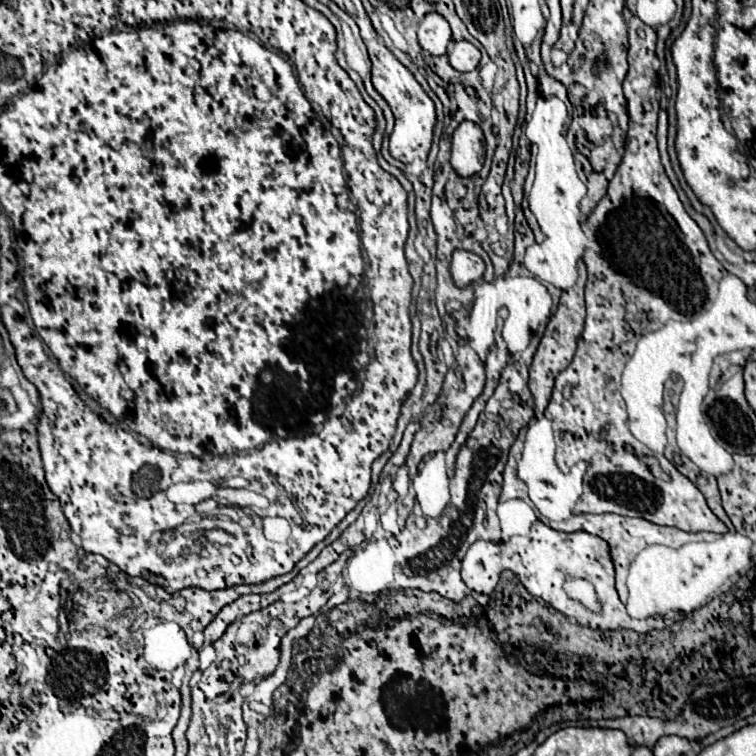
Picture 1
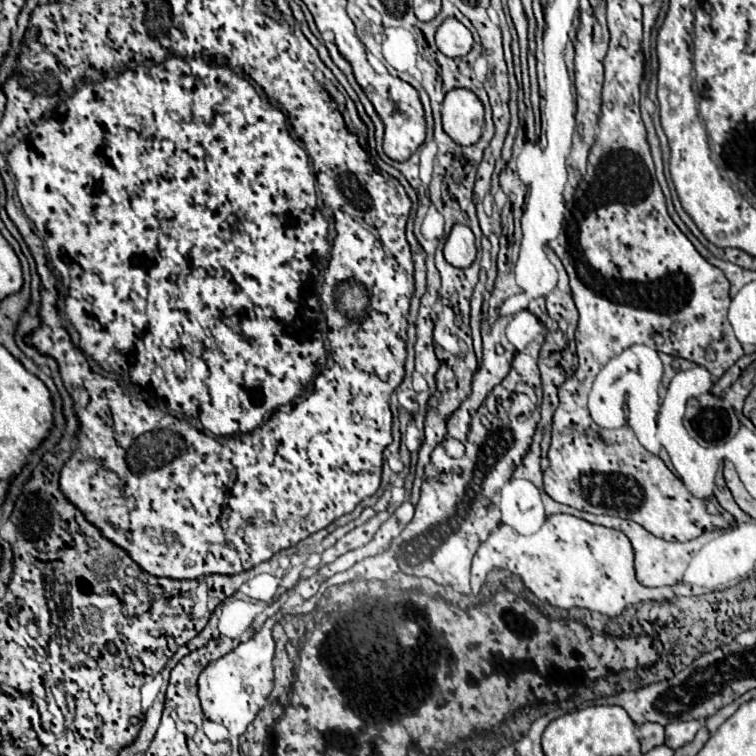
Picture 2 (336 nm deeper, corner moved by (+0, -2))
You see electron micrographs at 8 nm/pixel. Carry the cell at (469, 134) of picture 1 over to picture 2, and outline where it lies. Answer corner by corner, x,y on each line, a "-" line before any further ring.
465,88
451,90
443,100
443,130
459,146
473,146
483,132
483,104

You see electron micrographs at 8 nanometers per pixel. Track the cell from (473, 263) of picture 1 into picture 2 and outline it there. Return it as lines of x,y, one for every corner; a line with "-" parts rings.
455,224
451,234
445,240
443,248
445,260
455,268
469,268
475,262
477,248
475,248
475,236
469,230
469,226

